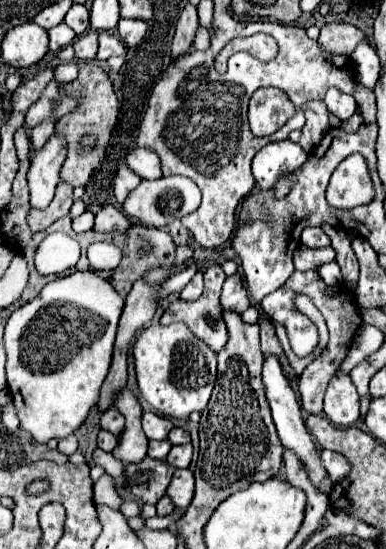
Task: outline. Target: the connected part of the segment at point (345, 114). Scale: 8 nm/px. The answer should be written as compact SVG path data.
M337 89L327 91L327 95L325 95L323 101L327 103L329 111L331 111L339 121L349 119L349 117L357 111L357 103L355 103L355 99L353 99L351 95L343 95L343 93L337 91Z

